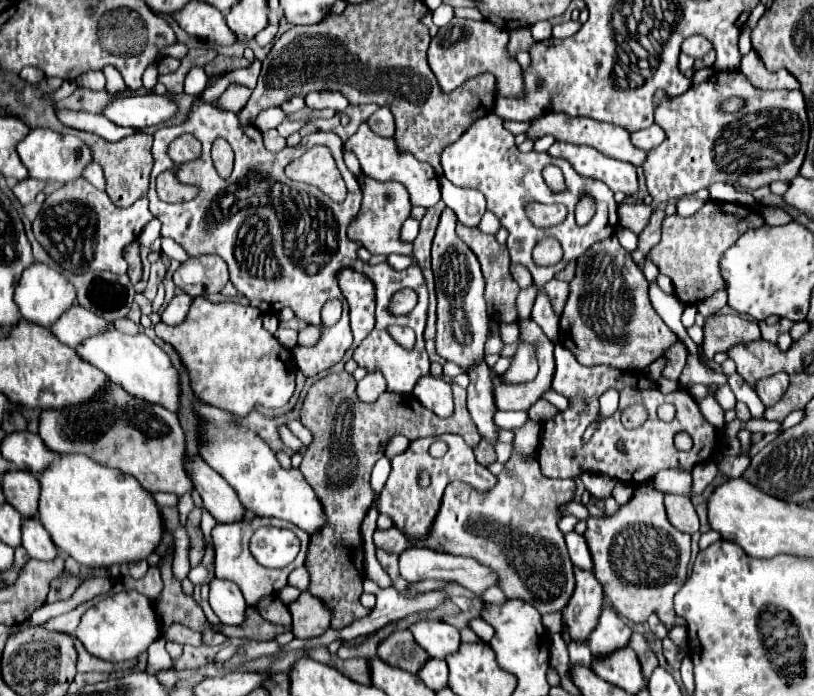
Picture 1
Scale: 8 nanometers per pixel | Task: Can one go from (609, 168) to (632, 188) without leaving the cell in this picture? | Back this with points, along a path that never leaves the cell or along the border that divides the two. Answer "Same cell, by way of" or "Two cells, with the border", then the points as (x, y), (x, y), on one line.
Same cell, by way of (622, 179)

